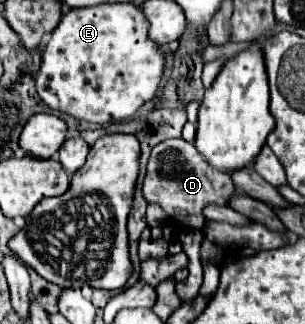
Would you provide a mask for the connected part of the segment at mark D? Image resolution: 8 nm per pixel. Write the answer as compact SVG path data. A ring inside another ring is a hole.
M172 138L162 140L152 148L148 172L144 178L144 198L148 202L158 202L170 216L172 224L176 224L174 216L180 212L202 214L204 206L210 202L228 204L228 198L234 192L236 186L232 178L226 176L226 172L216 172L216 168L210 168L192 142L186 142L184 138Z

